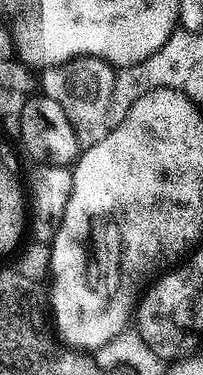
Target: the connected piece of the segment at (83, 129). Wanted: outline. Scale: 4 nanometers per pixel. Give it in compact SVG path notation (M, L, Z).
M76 56L70 60L70 66L59 64L43 69L43 95L54 98L54 102L66 110L66 116L70 118L84 148L94 146L94 142L102 142L102 134L107 134L113 123L112 99L117 75L117 69L102 56L82 56L82 62L80 56Z

